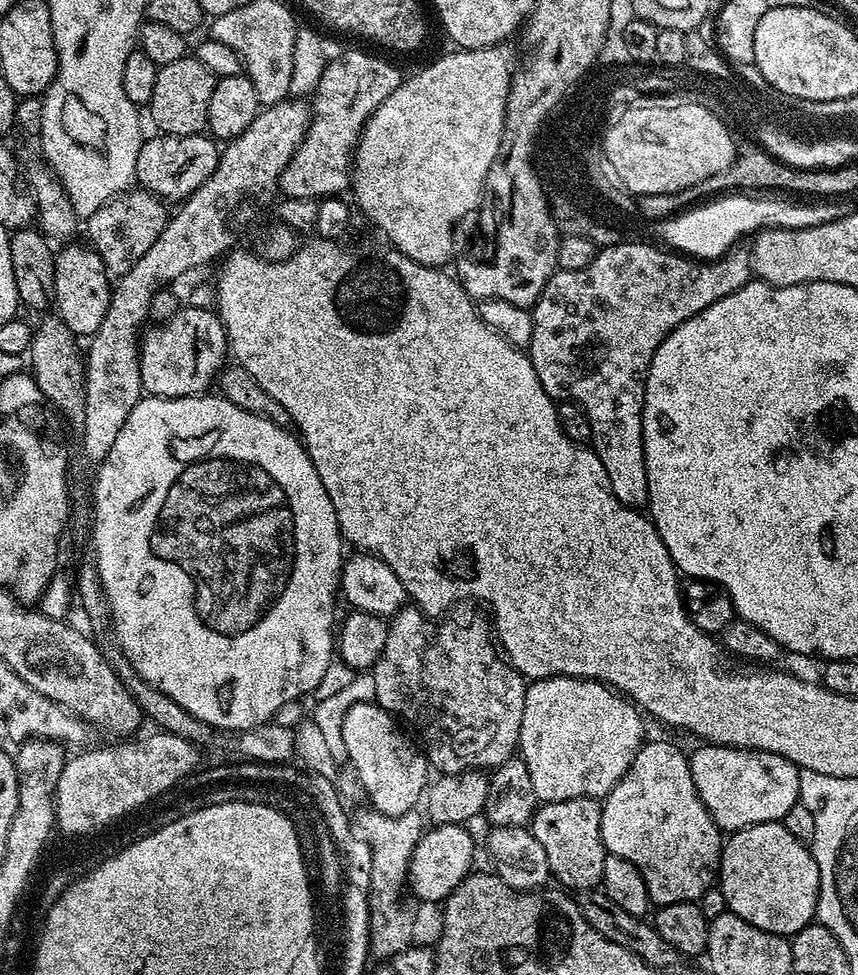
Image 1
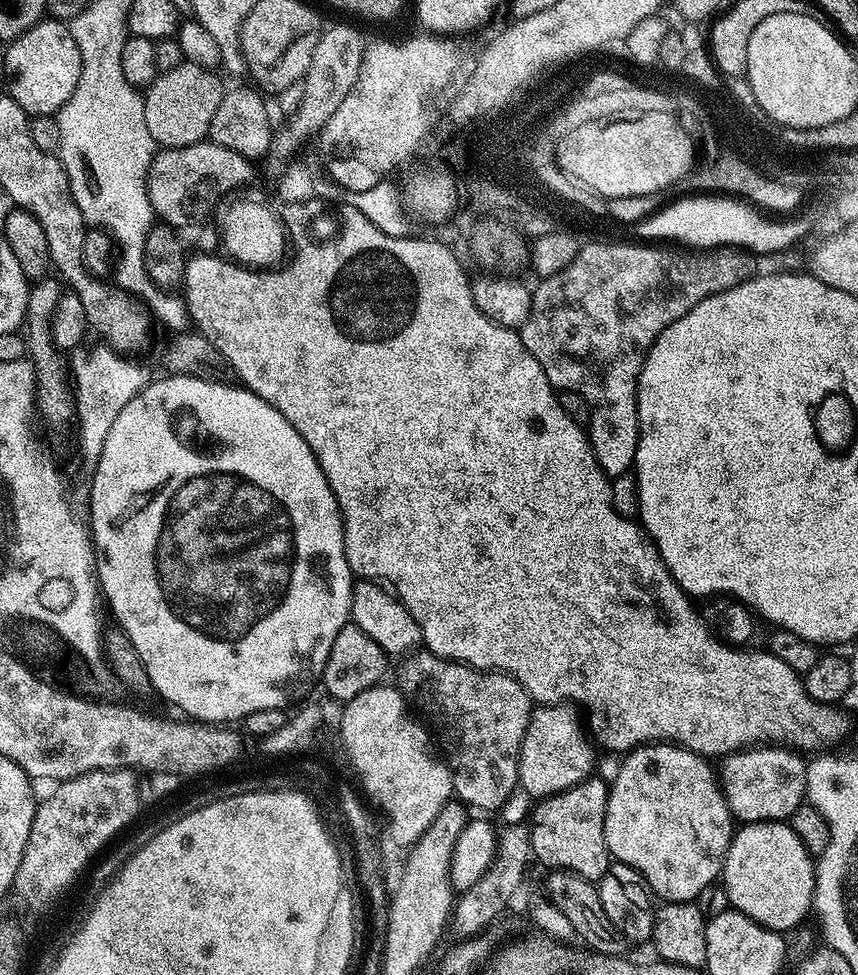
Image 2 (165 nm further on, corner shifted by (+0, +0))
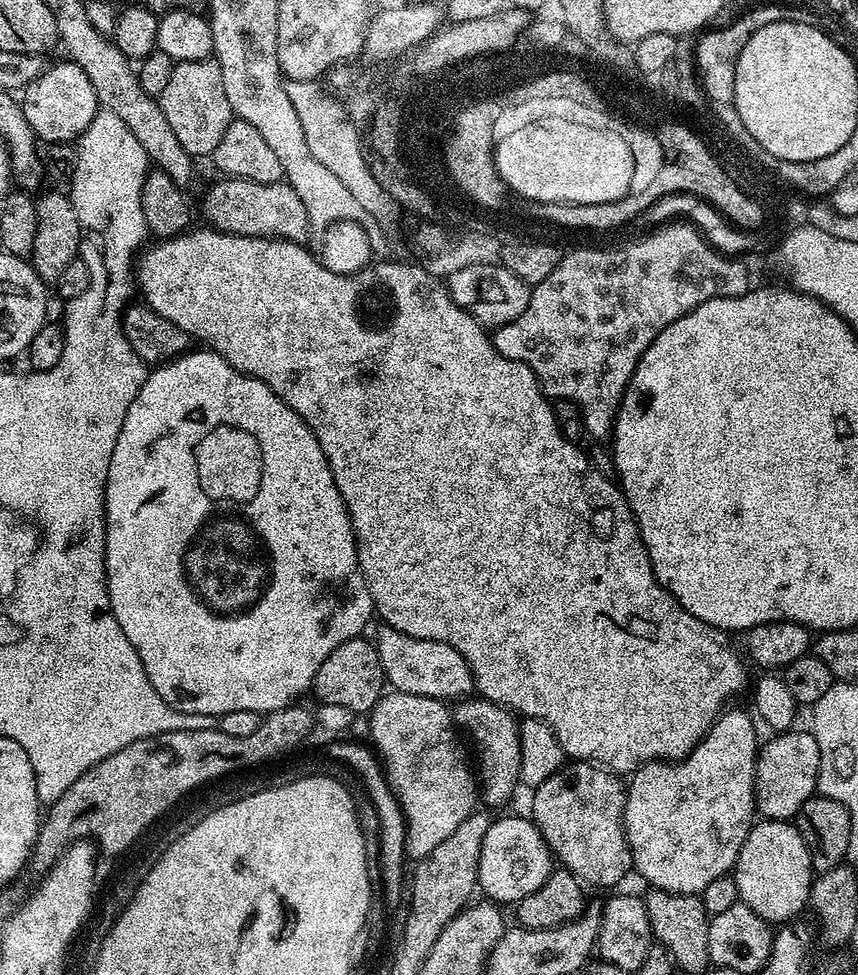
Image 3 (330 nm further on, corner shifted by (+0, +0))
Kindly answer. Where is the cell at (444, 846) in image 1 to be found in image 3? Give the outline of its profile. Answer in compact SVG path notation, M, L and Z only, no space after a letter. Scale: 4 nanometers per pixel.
M504 816L501 820L493 819L486 830L486 838L482 838L482 850L478 858L478 874L476 883L479 891L485 892L489 901L497 905L515 906L520 903L522 898L534 894L554 871L554 857L552 851L548 849L548 843L542 838L542 834L536 829L536 825L531 819L520 816Z

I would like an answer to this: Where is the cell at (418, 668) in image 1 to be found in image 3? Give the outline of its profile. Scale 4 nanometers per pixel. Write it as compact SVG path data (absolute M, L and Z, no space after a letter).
M464 698L455 705L454 720L463 731L464 728L468 731L469 738L476 743L481 768L478 788L483 803L484 800L488 804L506 803L520 784L520 725L517 717L501 704L483 698Z

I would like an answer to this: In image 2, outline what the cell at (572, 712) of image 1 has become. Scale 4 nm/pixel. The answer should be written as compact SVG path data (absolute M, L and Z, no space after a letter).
M564 706L533 707L532 716L528 720L526 734L522 738L522 746L520 747L520 779L518 781L522 792L524 788L524 792L528 796L536 796L535 798L553 796L570 786L581 784L583 780L593 775L592 763L596 760L595 754L592 753L593 745L582 727L581 721L579 724L567 710L569 711Z

